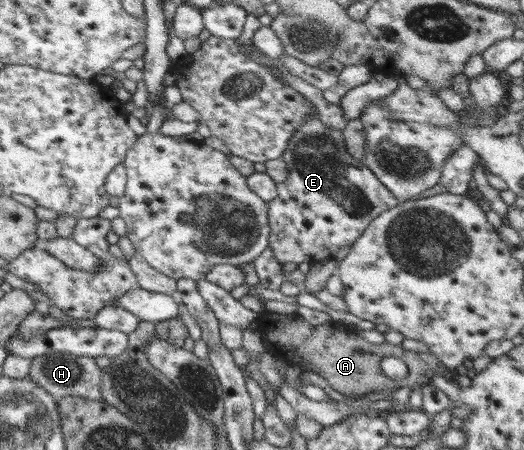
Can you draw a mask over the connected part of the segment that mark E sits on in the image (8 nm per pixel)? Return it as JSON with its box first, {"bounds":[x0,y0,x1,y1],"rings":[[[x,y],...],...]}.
{"bounds":[267,107,400,264],"rings":[[[311,107],[311,110],[311,115],[305,117],[307,121],[303,121],[295,129],[280,157],[288,167],[285,185],[278,185],[277,197],[267,203],[268,225],[271,229],[269,246],[281,264],[328,261],[342,247],[351,246],[380,213],[400,204],[374,172],[362,162],[366,155],[367,134],[361,119],[356,116],[343,131],[337,131],[320,121],[315,107]]]}

